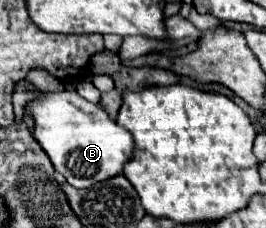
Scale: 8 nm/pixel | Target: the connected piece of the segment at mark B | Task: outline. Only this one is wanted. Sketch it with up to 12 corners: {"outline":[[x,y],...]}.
{"outline":[[38,92],[32,134],[76,188],[122,174],[130,132],[76,92]]}

